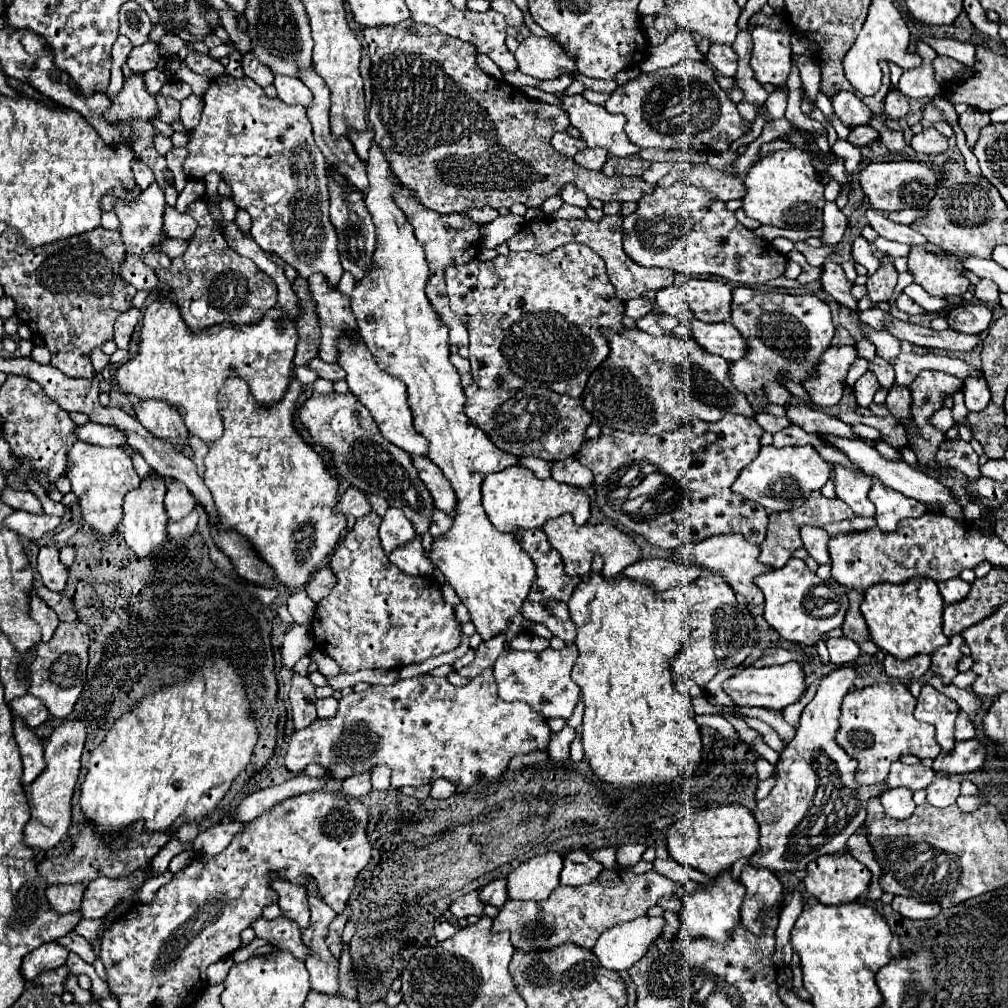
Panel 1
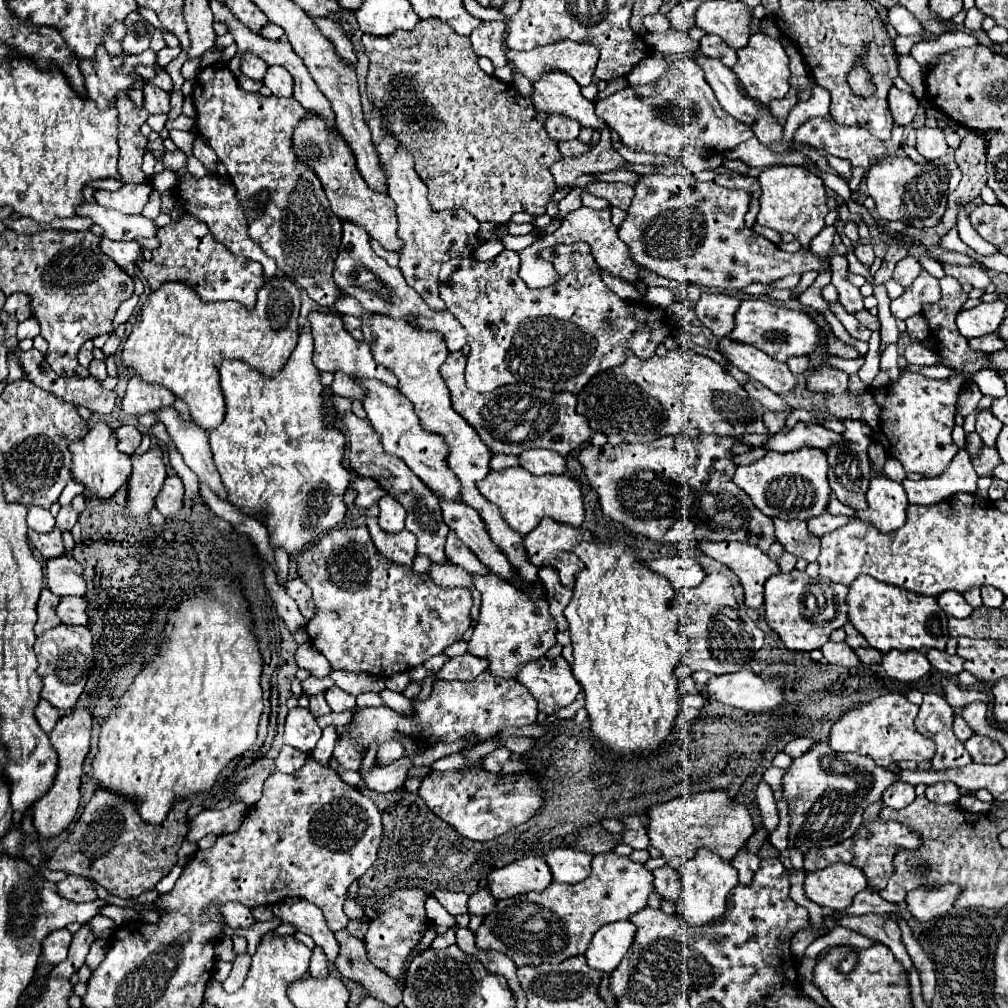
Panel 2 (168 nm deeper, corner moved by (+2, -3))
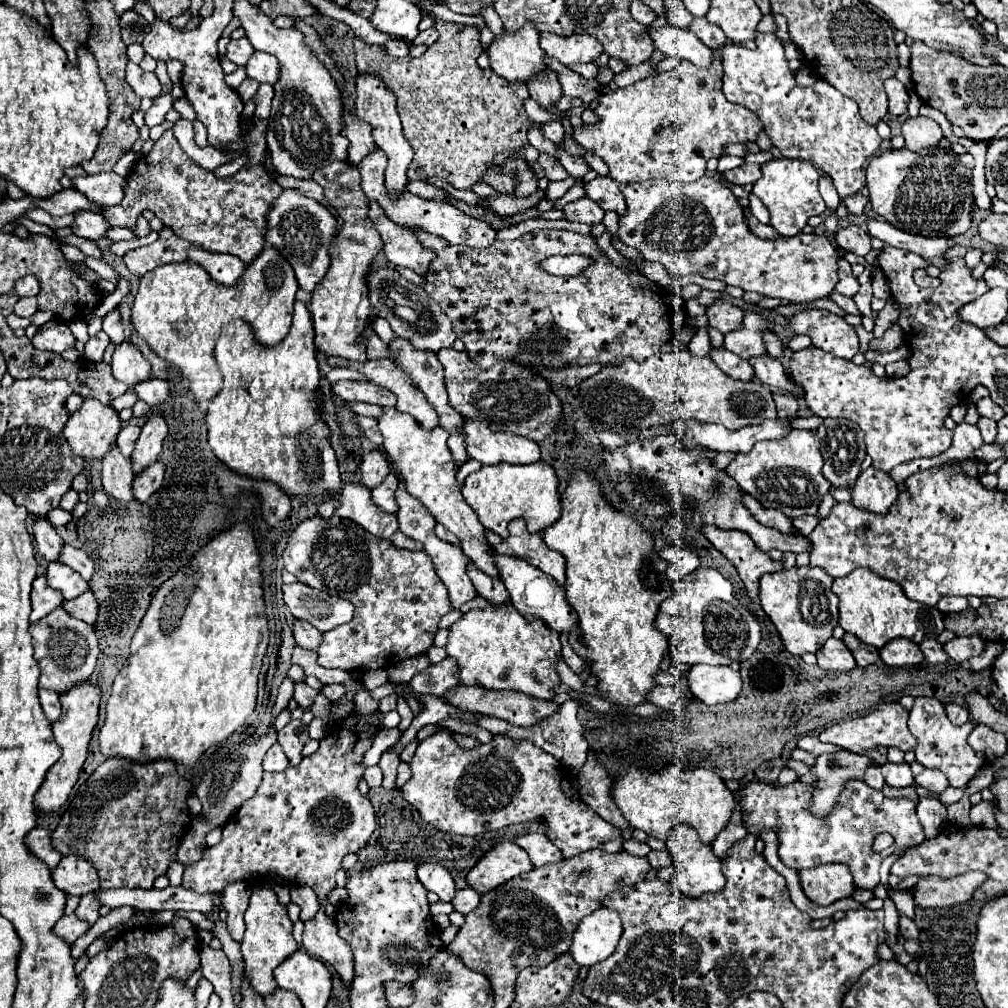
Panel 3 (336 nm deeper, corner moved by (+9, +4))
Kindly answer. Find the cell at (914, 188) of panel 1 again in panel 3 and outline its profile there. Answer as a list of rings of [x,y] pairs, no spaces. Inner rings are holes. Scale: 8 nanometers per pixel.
[[[950,143],[924,147],[914,153],[906,147],[880,153],[866,171],[870,205],[890,225],[922,237],[956,237],[972,227],[972,177],[952,151]]]

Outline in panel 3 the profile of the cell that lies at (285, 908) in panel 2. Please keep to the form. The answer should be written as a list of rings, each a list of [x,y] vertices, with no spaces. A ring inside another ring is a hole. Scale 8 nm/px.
[[[320,909],[316,917],[304,925],[304,949],[316,959],[332,965],[342,983],[350,985],[354,979],[354,955],[350,945],[338,937],[334,919]]]

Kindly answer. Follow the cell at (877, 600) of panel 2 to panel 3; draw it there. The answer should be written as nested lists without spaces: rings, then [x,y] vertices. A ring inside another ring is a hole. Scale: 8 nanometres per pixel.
[[[854,569],[848,577],[834,579],[832,593],[840,599],[840,627],[846,633],[852,633],[862,643],[884,647],[888,641],[896,637],[906,637],[914,643],[920,643],[920,649],[928,663],[948,663],[950,657],[942,649],[942,643],[936,639],[926,637],[938,637],[944,629],[942,615],[936,607],[926,607],[924,603],[916,603],[908,599],[902,589],[890,579],[878,577],[870,569]]]

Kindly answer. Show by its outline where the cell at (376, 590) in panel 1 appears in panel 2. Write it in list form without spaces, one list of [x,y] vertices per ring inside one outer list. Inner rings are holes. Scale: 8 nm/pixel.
[[[345,526],[331,530],[321,538],[319,544],[297,556],[297,566],[299,576],[313,590],[313,604],[317,608],[317,614],[307,622],[307,634],[333,668],[389,678],[397,672],[419,666],[429,656],[441,654],[447,646],[455,644],[459,636],[471,626],[469,612],[473,598],[469,588],[445,590],[435,586],[429,574],[415,576],[411,574],[411,568],[385,562],[385,558],[377,554],[367,526]]]

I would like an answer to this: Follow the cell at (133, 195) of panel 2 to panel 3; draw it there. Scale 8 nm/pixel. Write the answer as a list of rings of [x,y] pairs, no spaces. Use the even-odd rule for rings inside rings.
[[[106,171],[86,177],[74,177],[72,185],[94,205],[118,205],[124,195],[124,177]]]

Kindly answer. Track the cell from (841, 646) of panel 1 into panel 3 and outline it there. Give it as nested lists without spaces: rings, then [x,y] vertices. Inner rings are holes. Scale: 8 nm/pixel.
[[[828,639],[822,647],[822,651],[818,651],[818,667],[822,667],[824,671],[852,671],[856,667],[854,657],[850,655],[848,647],[844,645],[844,641],[840,639]]]

